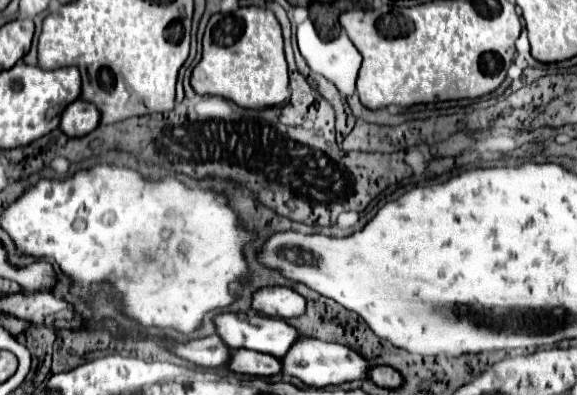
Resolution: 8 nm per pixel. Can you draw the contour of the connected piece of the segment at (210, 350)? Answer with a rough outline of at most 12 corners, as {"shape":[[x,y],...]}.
{"shape":[[216,335],[170,349],[202,367],[226,367],[232,349]]}

